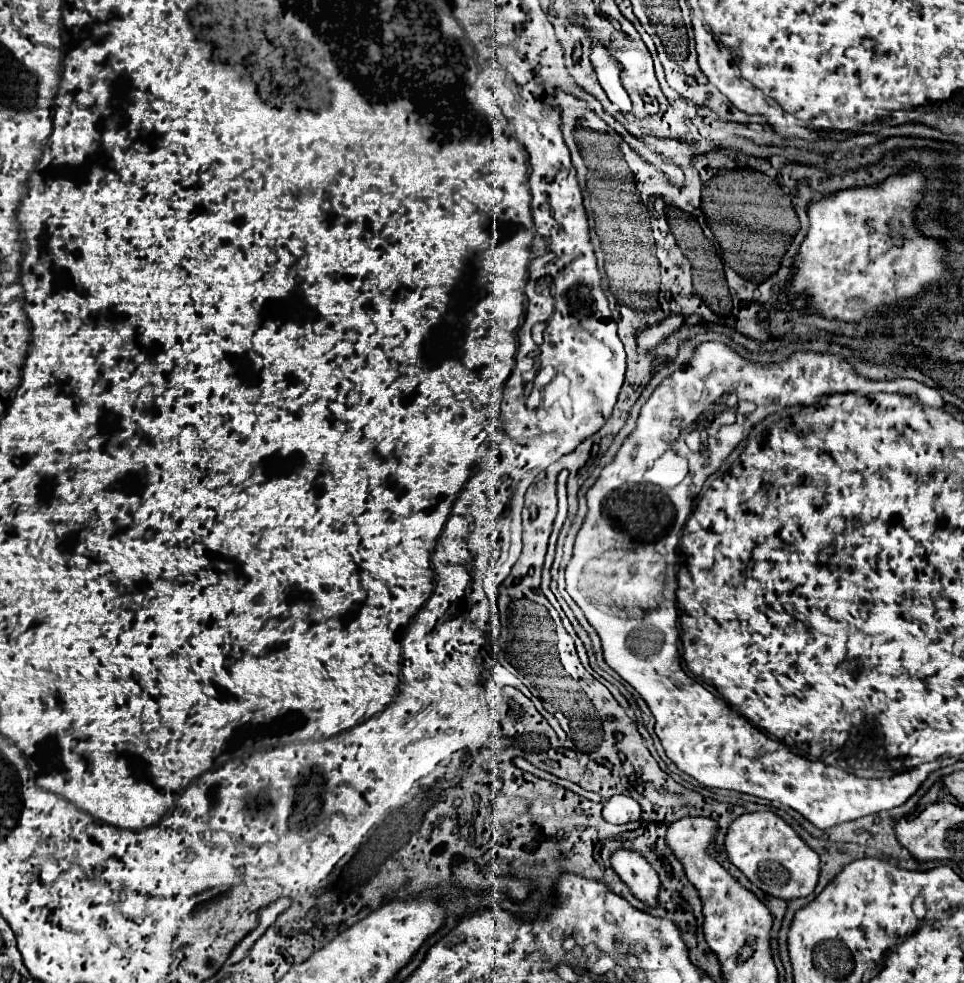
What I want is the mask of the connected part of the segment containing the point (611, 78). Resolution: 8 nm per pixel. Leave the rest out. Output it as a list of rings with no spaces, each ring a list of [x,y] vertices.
[[[601,44],[593,46],[591,62],[595,66],[599,84],[607,92],[607,98],[611,100],[611,104],[615,104],[623,116],[629,116],[631,114],[631,100],[619,82],[619,62]]]

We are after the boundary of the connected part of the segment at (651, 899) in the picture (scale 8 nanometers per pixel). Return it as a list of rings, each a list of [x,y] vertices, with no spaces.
[[[625,848],[615,850],[611,854],[611,868],[629,886],[631,894],[637,900],[641,900],[649,908],[657,906],[657,902],[659,902],[659,876],[639,852],[625,850]]]

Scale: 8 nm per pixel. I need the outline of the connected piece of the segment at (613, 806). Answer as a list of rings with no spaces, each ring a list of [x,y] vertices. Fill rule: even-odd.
[[[613,796],[603,806],[603,818],[611,824],[627,824],[631,820],[639,820],[641,808],[629,796]]]

